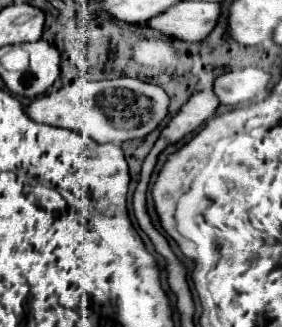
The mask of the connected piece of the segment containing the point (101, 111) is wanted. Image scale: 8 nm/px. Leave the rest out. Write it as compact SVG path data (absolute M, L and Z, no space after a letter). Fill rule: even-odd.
M128 76L100 82L78 78L58 92L34 98L28 106L24 106L24 112L38 124L74 130L96 140L98 144L122 144L126 140L144 138L160 124L160 120L168 112L168 94L160 86Z

